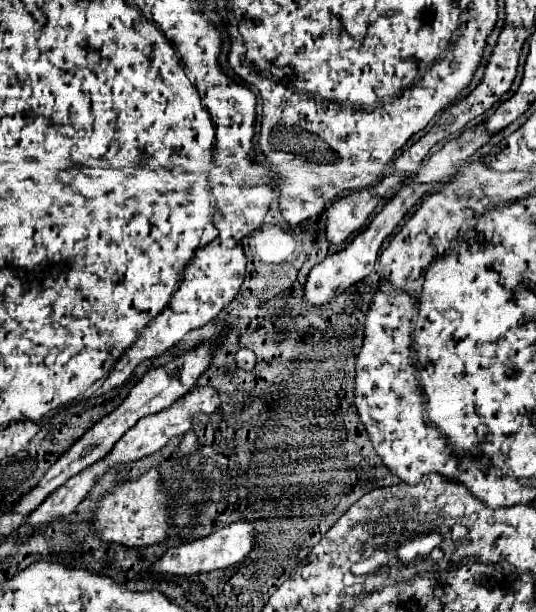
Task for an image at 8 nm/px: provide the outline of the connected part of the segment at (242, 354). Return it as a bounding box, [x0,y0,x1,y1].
[236,348,256,370]

